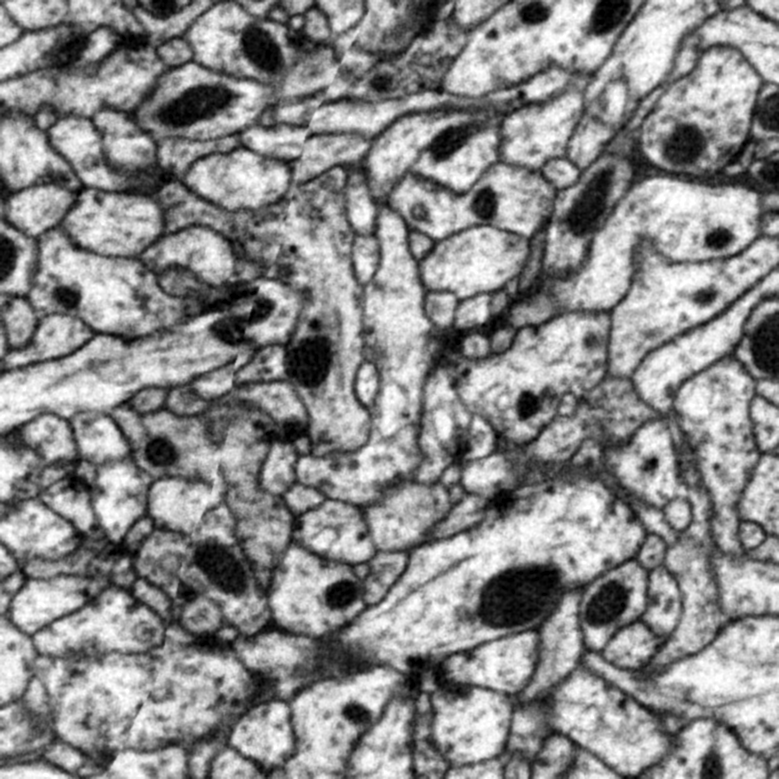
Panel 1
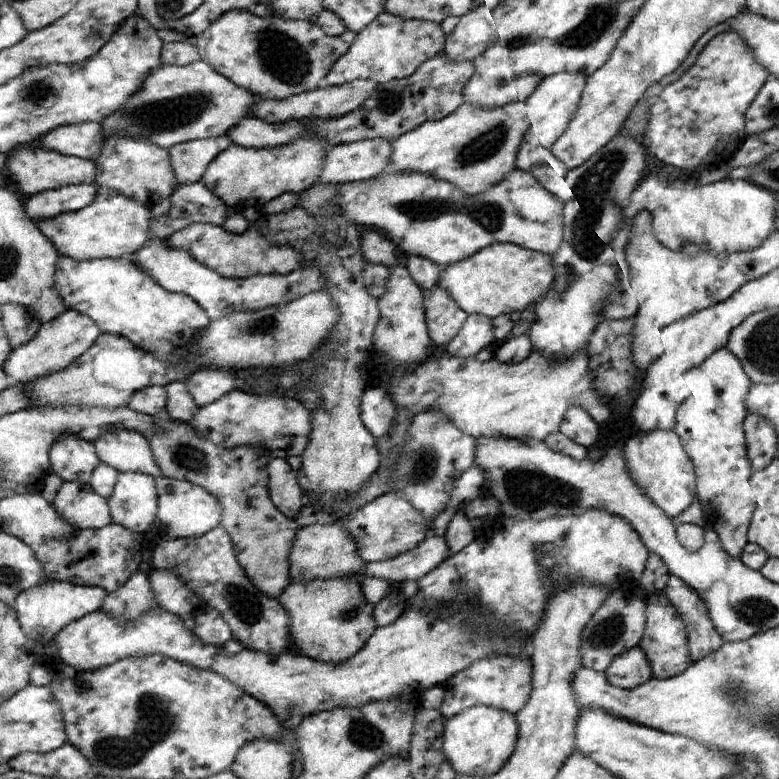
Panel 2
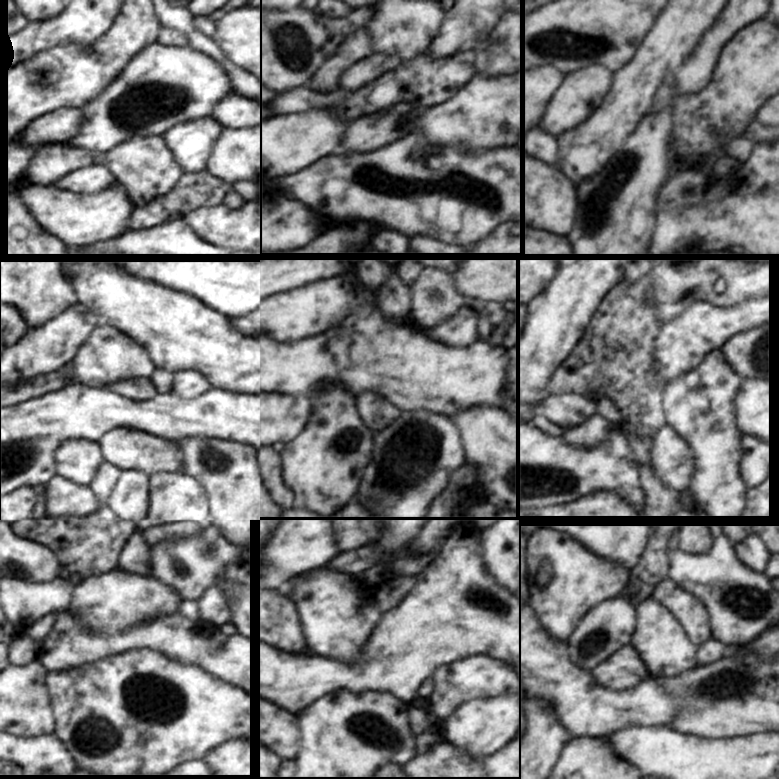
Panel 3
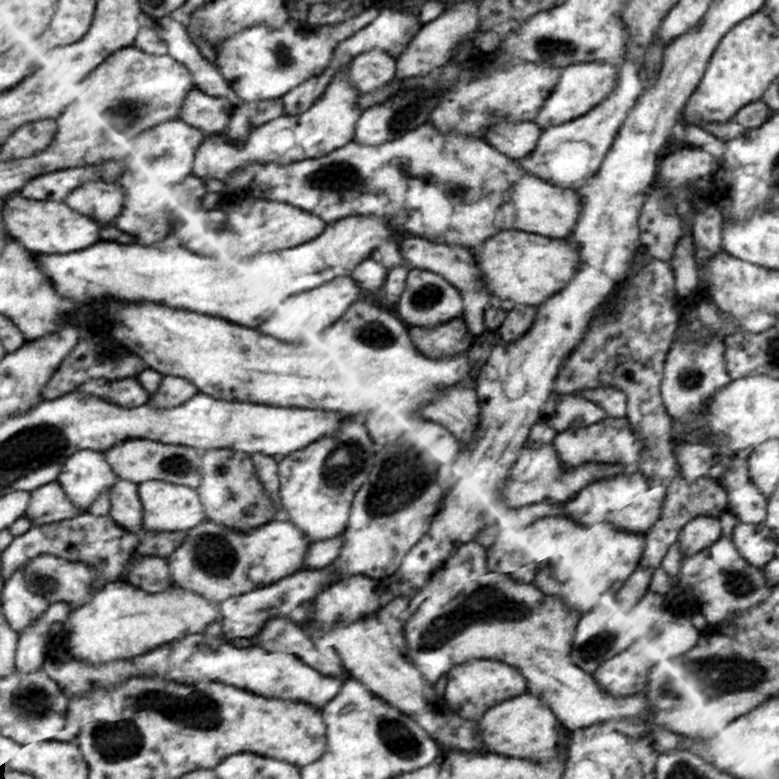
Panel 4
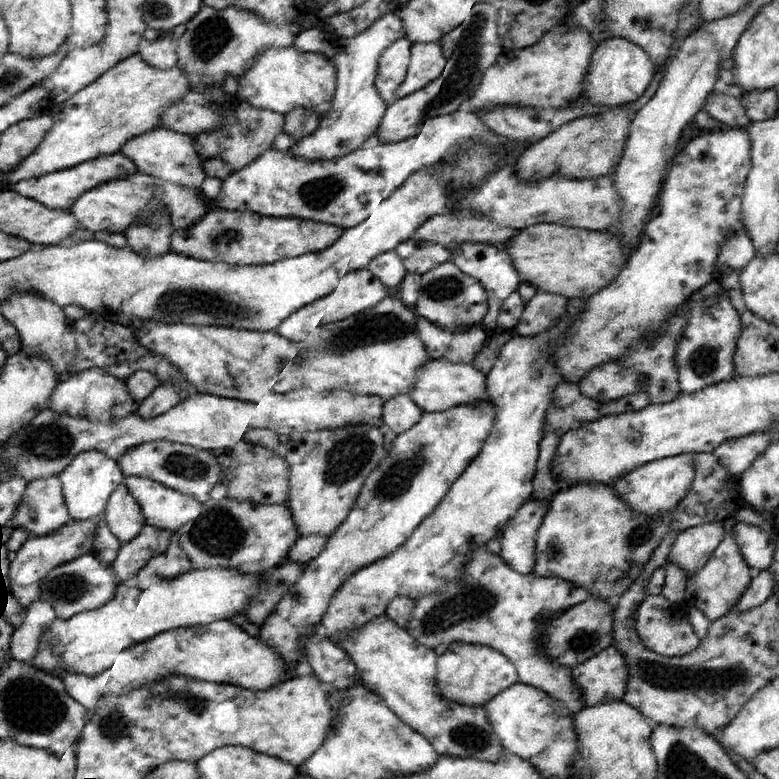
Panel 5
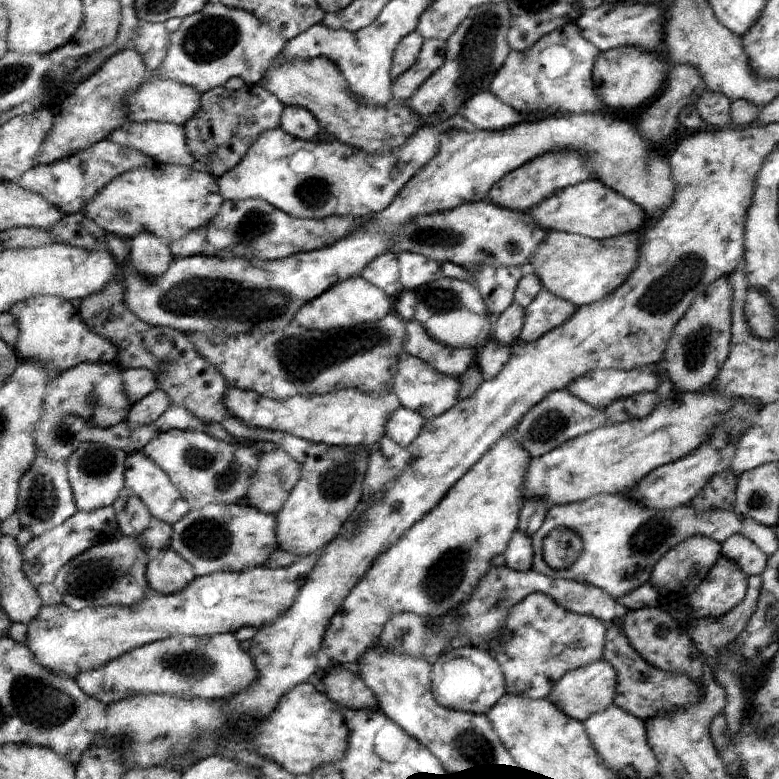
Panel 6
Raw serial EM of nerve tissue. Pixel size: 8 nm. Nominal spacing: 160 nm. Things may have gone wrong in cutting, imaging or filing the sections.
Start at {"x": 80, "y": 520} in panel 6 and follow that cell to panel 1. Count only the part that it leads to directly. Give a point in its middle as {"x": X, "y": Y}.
{"x": 40, "y": 602}

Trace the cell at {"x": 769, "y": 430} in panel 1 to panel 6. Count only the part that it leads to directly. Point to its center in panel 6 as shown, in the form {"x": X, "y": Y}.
{"x": 759, "y": 491}

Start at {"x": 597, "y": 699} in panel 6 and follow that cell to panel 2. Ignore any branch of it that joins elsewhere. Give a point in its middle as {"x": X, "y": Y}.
{"x": 633, "y": 669}

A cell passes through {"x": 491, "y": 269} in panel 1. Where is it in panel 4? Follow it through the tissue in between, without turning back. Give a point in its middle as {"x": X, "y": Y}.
{"x": 516, "y": 266}

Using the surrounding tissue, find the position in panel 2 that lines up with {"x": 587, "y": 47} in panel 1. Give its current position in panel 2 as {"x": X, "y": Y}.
{"x": 579, "y": 47}

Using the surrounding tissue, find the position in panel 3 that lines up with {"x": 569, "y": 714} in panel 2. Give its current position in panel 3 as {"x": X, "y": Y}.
{"x": 565, "y": 710}

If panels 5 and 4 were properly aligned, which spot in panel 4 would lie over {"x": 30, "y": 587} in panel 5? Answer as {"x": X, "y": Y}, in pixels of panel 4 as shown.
{"x": 31, "y": 587}

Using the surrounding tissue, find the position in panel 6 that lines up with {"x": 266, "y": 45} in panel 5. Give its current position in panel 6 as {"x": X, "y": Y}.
{"x": 270, "y": 37}

